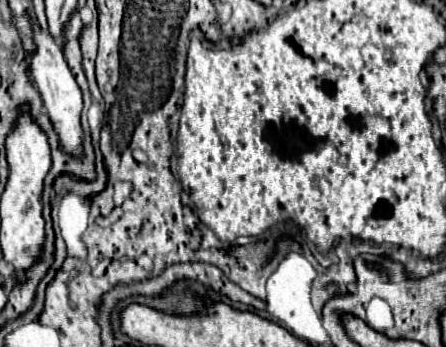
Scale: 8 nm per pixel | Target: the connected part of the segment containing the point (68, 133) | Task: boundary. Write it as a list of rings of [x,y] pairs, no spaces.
[[[37,25],[33,27],[33,33],[37,33],[37,57],[33,57],[33,61],[31,61],[35,87],[41,93],[43,105],[45,105],[45,109],[51,117],[53,129],[61,141],[63,153],[67,153],[71,157],[83,157],[83,129],[81,129],[83,93],[67,67],[61,45],[57,45],[57,41],[53,41],[53,37],[49,37],[49,33],[41,31],[41,27],[37,27]]]

